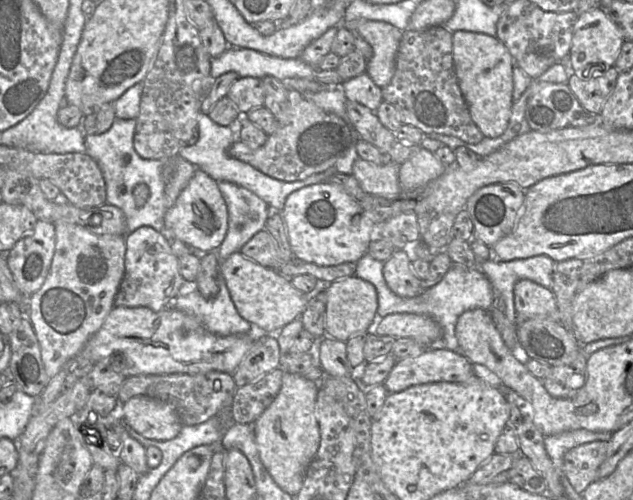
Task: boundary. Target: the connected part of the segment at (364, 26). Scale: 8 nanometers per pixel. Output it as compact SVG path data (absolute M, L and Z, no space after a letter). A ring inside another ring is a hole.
M368 19L342 21L340 26L357 32L371 45L373 55L366 63L366 73L381 89L387 86L395 73L402 31L387 22Z

